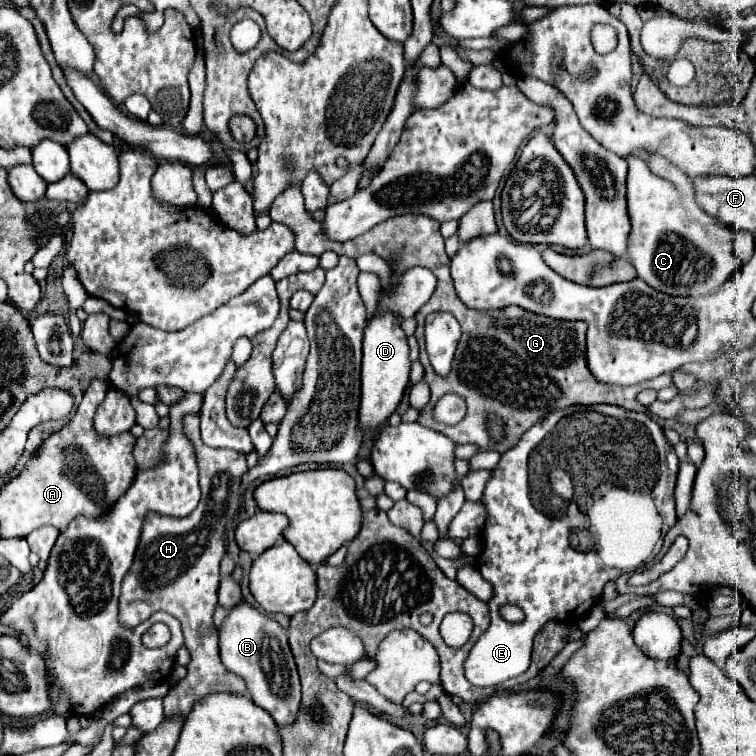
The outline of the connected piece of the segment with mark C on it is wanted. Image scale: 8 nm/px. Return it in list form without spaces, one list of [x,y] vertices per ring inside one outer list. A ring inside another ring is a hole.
[[[636,156],[628,158],[626,202],[632,226],[628,234],[628,256],[638,276],[652,288],[674,296],[710,294],[730,278],[734,268],[738,268],[736,254],[706,234],[710,226],[725,225],[699,208],[695,194],[682,196],[674,192],[670,182],[654,176],[648,164]]]

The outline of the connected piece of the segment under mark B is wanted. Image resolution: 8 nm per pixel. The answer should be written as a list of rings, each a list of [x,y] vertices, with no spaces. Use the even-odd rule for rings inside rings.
[[[244,602],[234,606],[220,628],[220,658],[230,672],[244,678],[252,702],[264,708],[274,718],[278,728],[296,722],[302,700],[300,678],[292,652],[288,648],[286,632],[276,620],[260,614]],[[264,662],[270,664],[270,672],[266,672]]]

